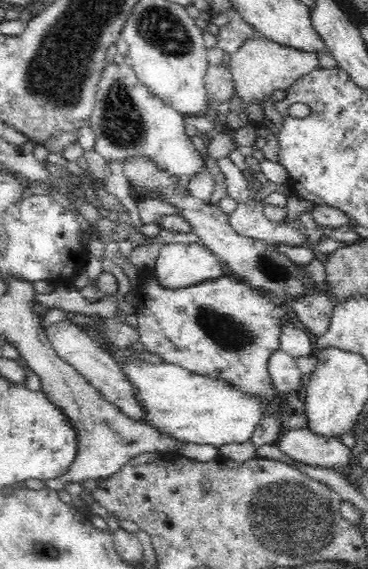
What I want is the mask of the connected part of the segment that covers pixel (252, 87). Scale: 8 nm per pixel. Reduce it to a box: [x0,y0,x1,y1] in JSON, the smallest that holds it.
[230,35,320,124]

